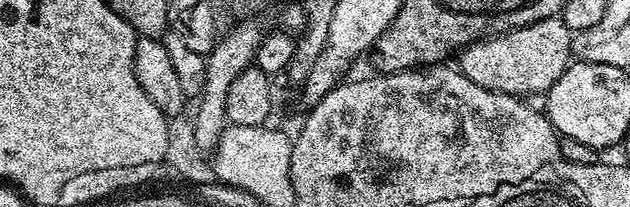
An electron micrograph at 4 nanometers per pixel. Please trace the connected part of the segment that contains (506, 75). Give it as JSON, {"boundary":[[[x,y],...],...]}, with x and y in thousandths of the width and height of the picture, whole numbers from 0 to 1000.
{"boundary":[[[894,82],[854,97],[840,126],[830,126],[821,145],[806,145],[802,164],[790,164],[784,184],[770,184],[737,227],[729,246],[727,333],[740,362],[752,406],[759,406],[773,435],[787,435],[792,454],[830,464],[835,454],[862,454],[881,406],[902,338],[910,295],[908,174],[911,150],[898,135]]]}

